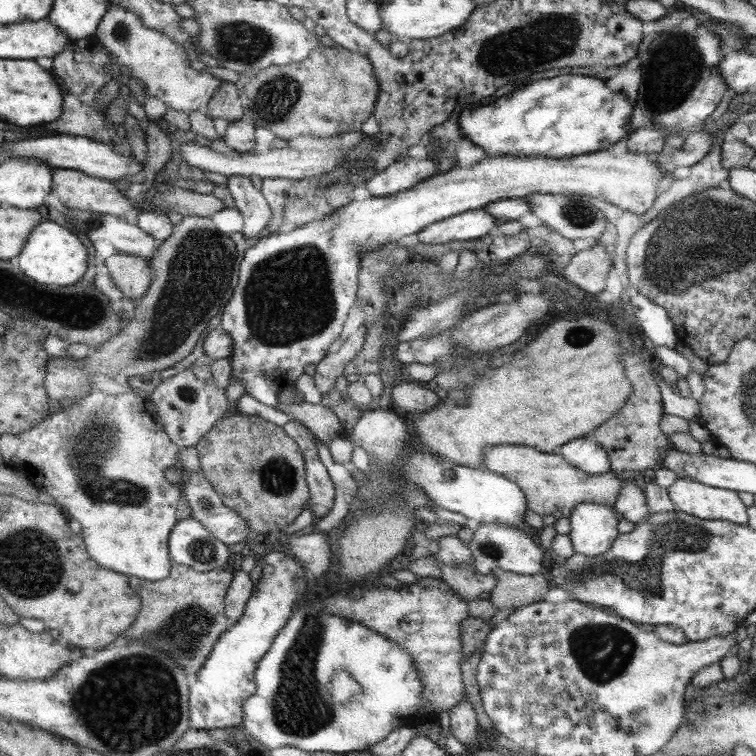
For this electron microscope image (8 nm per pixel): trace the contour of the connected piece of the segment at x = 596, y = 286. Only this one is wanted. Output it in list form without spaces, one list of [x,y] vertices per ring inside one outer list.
[[[597,242],[587,250],[576,252],[570,263],[561,269],[567,282],[585,290],[587,296],[592,297],[604,290],[612,265],[612,256],[605,246]]]

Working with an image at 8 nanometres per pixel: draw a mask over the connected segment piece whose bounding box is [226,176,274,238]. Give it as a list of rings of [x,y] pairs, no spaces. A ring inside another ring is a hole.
[[[226,176],[227,186],[235,208],[243,216],[244,228],[241,230],[245,238],[256,238],[271,222],[274,214],[271,205],[260,189],[252,185],[250,177],[246,176]]]

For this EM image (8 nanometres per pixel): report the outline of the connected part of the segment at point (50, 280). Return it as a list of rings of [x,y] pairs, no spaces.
[[[48,220],[36,224],[23,254],[18,256],[22,270],[28,276],[32,276],[32,280],[38,284],[56,284],[56,286],[76,284],[88,268],[88,250],[80,239],[78,234],[74,236],[70,230],[66,230],[66,226],[62,228],[56,222]]]

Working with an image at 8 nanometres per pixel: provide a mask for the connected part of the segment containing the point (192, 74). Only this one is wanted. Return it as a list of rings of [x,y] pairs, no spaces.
[[[108,4],[108,10],[100,20],[99,28],[94,35],[109,54],[118,58],[119,66],[126,66],[131,76],[142,82],[146,96],[162,100],[167,108],[178,112],[182,110],[186,114],[201,110],[211,102],[216,88],[220,88],[222,79],[208,71],[198,71],[190,67],[188,55],[192,52],[192,47],[176,44],[164,33],[148,28],[137,13],[117,4]]]

